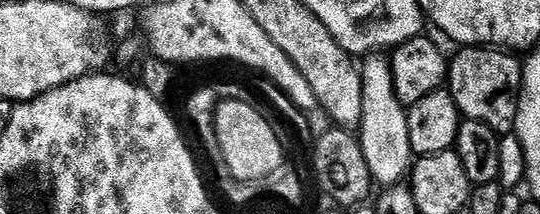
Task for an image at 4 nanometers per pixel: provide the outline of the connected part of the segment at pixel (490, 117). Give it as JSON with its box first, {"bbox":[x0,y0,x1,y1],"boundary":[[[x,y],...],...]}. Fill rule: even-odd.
{"bbox":[447,47,522,135],"boundary":[[[465,47],[461,53],[452,54],[449,63],[447,91],[455,99],[462,118],[479,123],[487,123],[498,135],[509,135],[517,124],[517,104],[520,101],[522,62],[516,61],[512,52],[496,47]]]}

